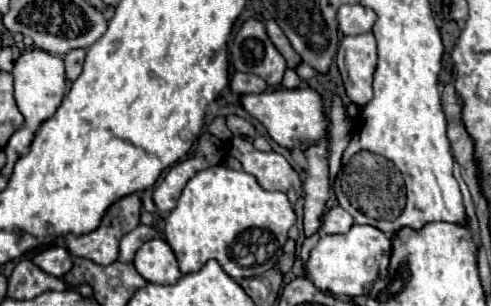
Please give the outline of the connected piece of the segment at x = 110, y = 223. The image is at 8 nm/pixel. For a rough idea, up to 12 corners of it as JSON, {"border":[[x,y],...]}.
{"border":[[138,194],[120,198],[100,226],[64,236],[72,256],[116,262],[120,238],[140,224]]}

